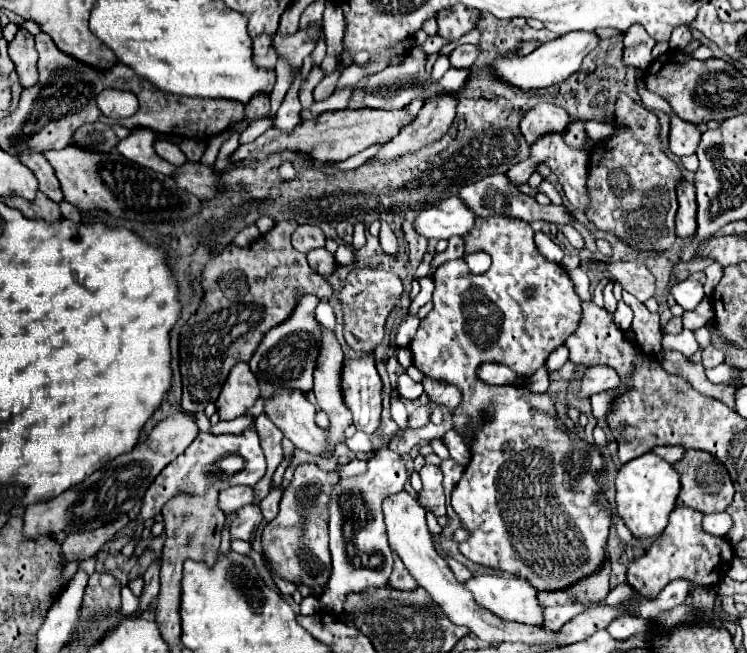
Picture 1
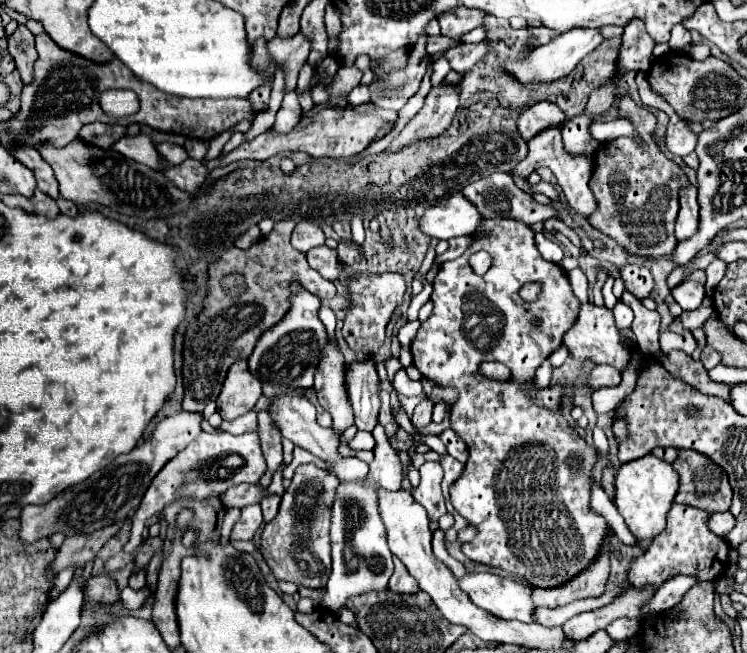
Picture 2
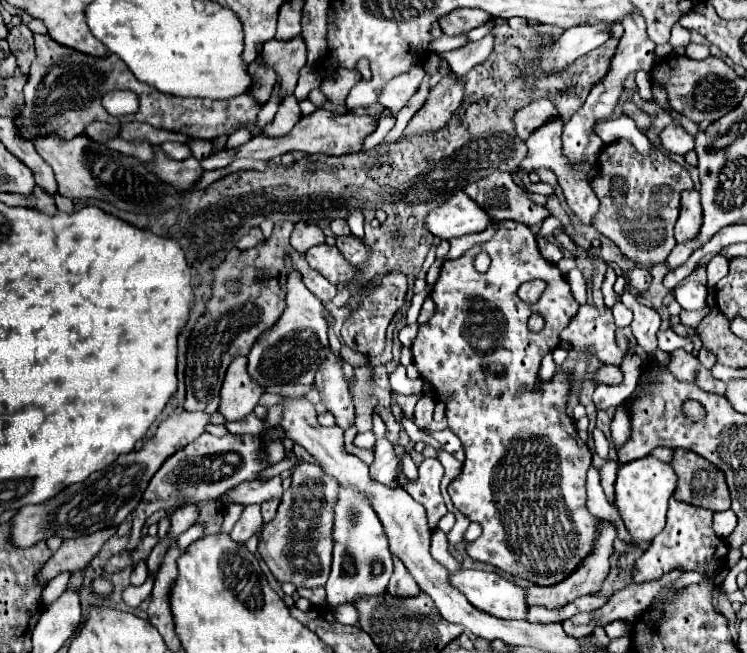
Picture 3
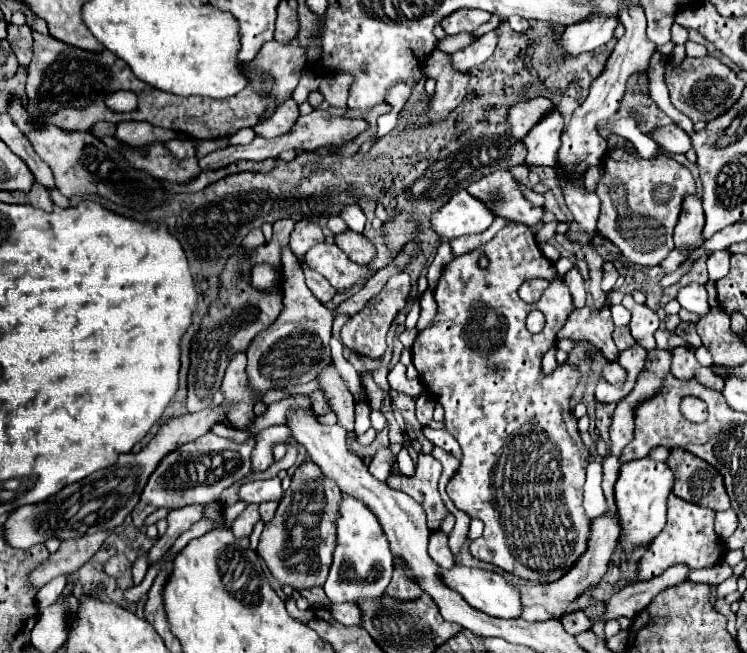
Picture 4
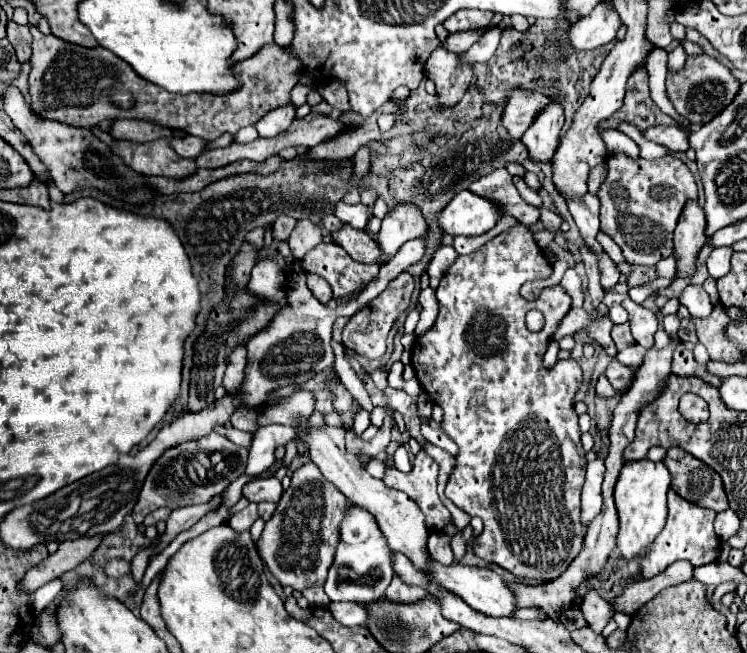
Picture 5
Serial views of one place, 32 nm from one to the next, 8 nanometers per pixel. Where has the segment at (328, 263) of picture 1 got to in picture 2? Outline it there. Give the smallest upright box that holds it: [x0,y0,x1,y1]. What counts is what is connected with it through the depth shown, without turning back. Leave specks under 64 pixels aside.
[306,244,344,282]

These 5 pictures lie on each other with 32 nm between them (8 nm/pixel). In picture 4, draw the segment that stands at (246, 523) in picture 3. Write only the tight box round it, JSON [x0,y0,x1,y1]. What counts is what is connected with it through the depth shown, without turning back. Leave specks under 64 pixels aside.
[232,506,260,536]

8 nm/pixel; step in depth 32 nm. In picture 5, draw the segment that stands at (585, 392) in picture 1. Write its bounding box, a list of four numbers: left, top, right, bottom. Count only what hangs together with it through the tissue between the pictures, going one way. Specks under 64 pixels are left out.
[604,360,634,392]

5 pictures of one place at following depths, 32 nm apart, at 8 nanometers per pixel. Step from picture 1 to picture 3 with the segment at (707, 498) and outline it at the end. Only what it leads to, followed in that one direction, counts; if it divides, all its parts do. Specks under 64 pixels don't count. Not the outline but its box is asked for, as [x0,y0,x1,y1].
[672,450,730,512]

